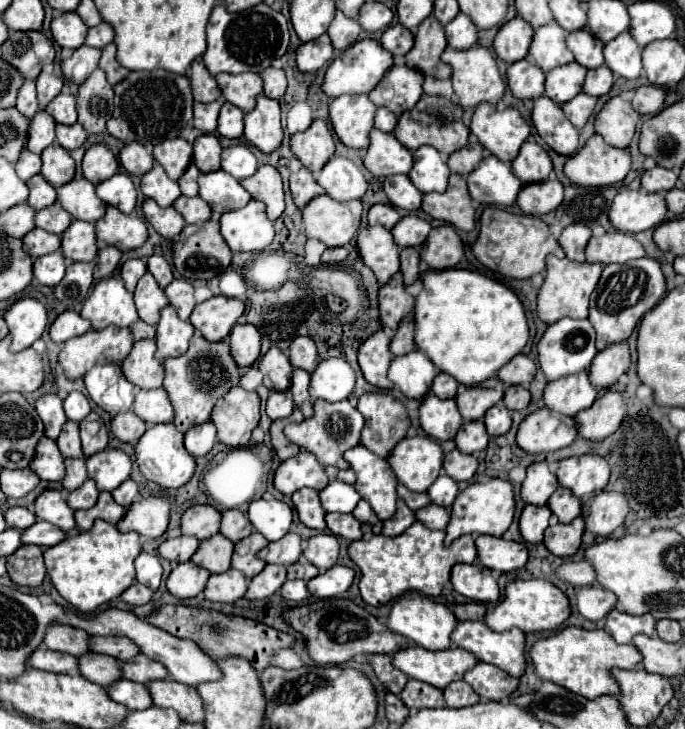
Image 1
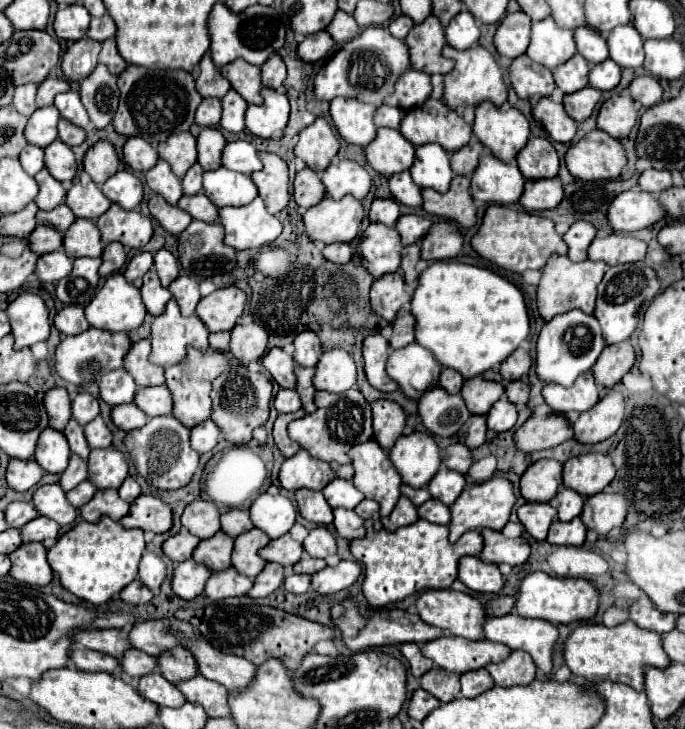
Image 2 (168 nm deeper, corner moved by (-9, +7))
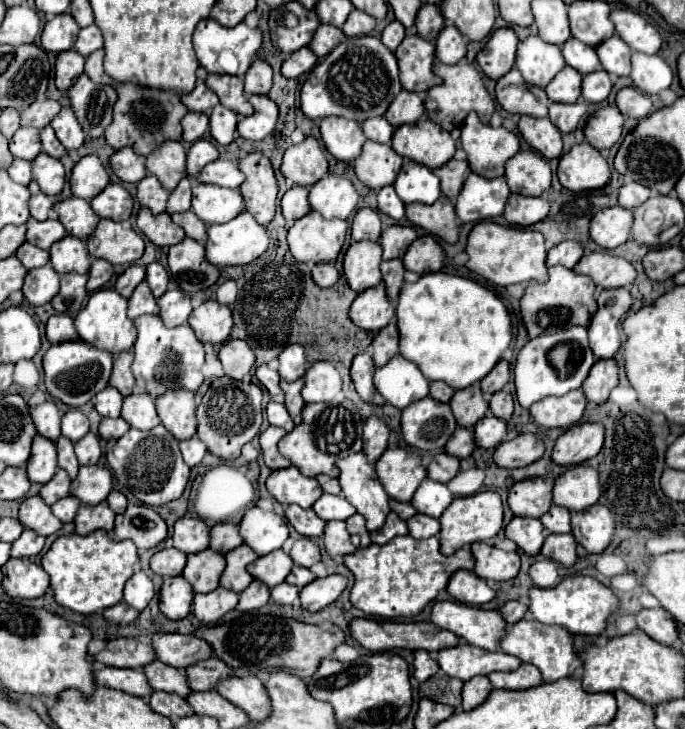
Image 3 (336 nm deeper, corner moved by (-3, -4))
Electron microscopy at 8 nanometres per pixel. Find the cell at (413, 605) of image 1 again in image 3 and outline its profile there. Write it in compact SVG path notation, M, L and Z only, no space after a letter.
M456 601L436 603L432 609L432 623L464 637L470 645L486 651L496 651L502 635L506 635L506 621L500 611L486 611L480 607L460 605Z

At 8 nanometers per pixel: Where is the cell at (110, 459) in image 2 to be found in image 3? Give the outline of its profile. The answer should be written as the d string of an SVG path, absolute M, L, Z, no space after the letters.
M96 465L80 467L78 477L70 485L70 491L70 495L74 495L84 505L98 505L112 491L112 473L106 467Z

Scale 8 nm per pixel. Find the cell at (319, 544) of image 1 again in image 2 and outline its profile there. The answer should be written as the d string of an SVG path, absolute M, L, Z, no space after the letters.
M318 526L314 530L310 530L310 534L306 536L304 540L304 550L312 556L312 558L326 558L326 556L332 556L336 554L338 546L336 546L336 536L324 528L324 526Z

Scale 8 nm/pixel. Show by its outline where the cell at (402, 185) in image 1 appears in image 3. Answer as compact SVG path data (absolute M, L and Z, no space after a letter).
M382 187L378 193L378 211L392 217L392 219L402 219L404 217L404 203L396 195L394 187Z

